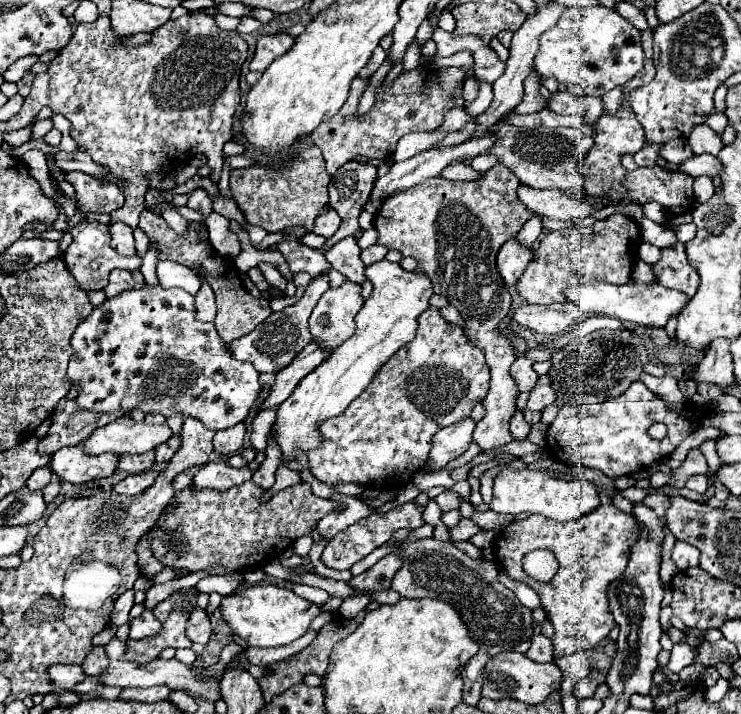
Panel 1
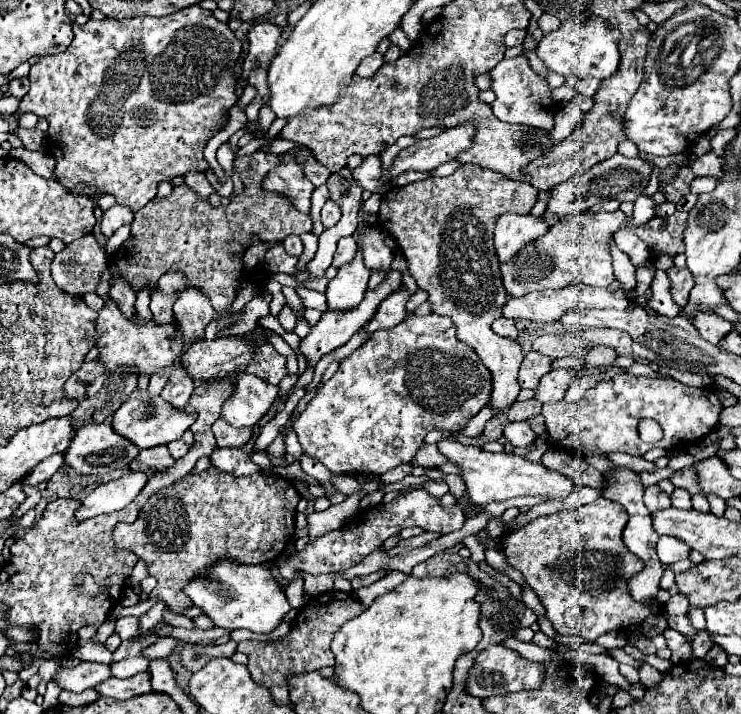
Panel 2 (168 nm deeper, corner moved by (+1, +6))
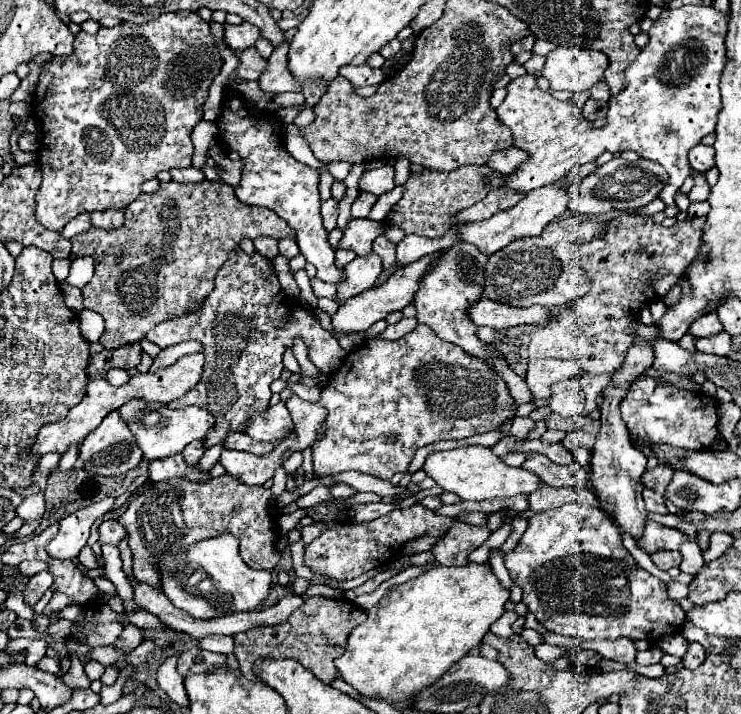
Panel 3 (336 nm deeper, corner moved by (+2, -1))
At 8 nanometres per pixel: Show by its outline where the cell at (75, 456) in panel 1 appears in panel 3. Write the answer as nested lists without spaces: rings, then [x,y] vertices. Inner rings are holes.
[[[113,411],[103,419],[103,423],[95,431],[91,431],[85,437],[85,441],[81,443],[79,457],[85,461],[85,469],[91,473],[119,475],[119,473],[127,473],[129,469],[135,469],[143,459],[143,451],[137,447],[133,433],[129,431],[127,423],[121,419],[121,413]]]

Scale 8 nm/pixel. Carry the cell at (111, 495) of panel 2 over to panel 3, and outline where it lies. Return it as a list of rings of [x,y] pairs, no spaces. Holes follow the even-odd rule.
[[[105,497],[103,501],[93,503],[91,507],[85,507],[81,511],[75,511],[73,515],[61,519],[59,521],[59,533],[45,547],[49,557],[75,559],[79,555],[79,551],[87,545],[89,529],[93,525],[93,521],[99,519],[101,515],[105,515],[111,509],[113,501],[115,501],[115,497]]]

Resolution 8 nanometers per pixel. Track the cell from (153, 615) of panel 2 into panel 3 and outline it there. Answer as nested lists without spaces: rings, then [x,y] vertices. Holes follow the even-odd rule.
[[[125,625],[123,633],[117,637],[117,643],[113,643],[113,647],[121,653],[131,653],[141,641],[143,641],[141,629],[137,629],[135,625]]]

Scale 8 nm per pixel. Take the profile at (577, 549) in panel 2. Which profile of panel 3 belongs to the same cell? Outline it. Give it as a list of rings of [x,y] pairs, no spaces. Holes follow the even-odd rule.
[[[577,501],[533,515],[519,545],[505,553],[505,567],[511,579],[523,589],[523,603],[529,607],[529,611],[537,617],[539,623],[559,635],[611,641],[627,637],[631,641],[643,639],[657,643],[663,635],[673,631],[679,633],[685,623],[683,609],[667,595],[667,583],[649,575],[635,563],[621,543],[617,525],[603,511]],[[583,611],[609,611],[609,617],[585,615]]]

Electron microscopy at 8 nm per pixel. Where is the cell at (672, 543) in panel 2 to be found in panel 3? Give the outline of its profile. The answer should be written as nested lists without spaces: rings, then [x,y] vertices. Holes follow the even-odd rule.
[[[657,551],[657,553],[651,555],[651,561],[653,561],[659,569],[667,571],[667,569],[671,569],[671,567],[679,567],[681,555],[679,555],[679,551]]]

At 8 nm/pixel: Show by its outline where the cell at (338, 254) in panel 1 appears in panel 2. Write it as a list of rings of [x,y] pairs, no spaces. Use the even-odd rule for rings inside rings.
[[[342,238],[342,240],[338,240],[338,250],[334,254],[332,266],[340,268],[344,264],[350,264],[350,260],[354,260],[356,252],[358,252],[358,244],[354,242],[354,238]]]

